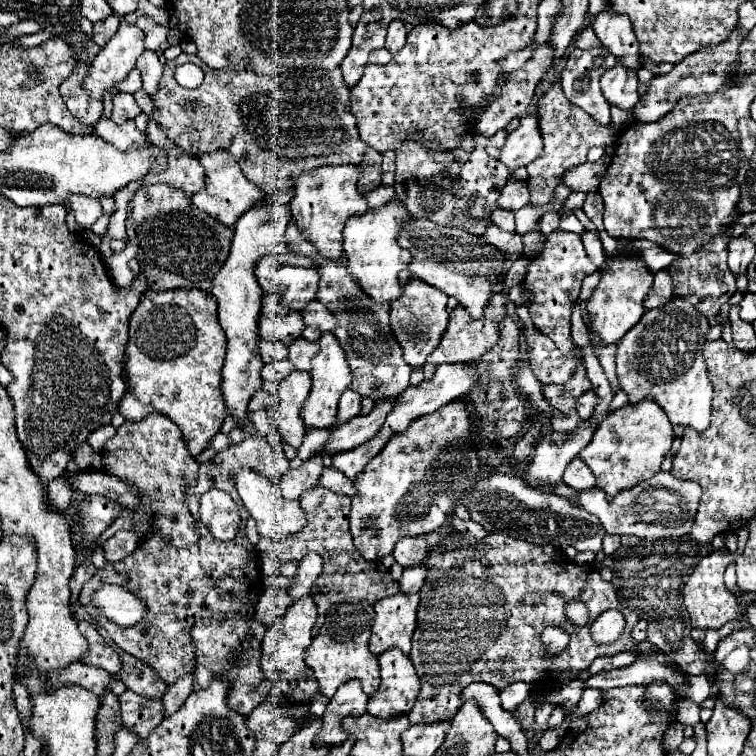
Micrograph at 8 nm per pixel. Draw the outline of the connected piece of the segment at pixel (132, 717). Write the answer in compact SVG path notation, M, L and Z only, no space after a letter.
M128 689L120 695L120 711L122 725L136 733L140 739L146 739L146 735L164 719L160 701L142 699L142 695L134 695Z

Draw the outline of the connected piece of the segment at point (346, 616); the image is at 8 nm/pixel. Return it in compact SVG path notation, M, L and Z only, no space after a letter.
M352 601L344 611L334 611L328 615L322 625L318 637L314 637L312 645L306 651L306 665L312 669L314 679L318 681L318 691L328 699L336 693L336 689L350 681L360 679L362 689L372 695L380 685L380 667L376 657L368 653L368 637L374 621L374 609L368 601Z

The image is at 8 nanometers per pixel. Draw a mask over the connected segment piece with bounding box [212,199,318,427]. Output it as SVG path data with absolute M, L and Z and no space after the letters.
M264 199L264 203L258 209L250 209L248 213L244 213L234 225L236 233L232 239L230 255L222 271L216 275L216 281L212 287L212 295L218 299L218 321L227 337L226 359L222 367L222 395L224 395L228 413L236 419L240 427L248 423L248 401L262 385L260 371L264 365L258 353L258 339L260 339L258 317L260 317L260 307L262 307L262 289L254 275L254 267L258 259L266 255L274 255L278 259L290 257L290 263L294 267L318 269L312 257L296 255L286 247L284 233L286 233L288 221L290 221L288 205L272 201L272 199Z

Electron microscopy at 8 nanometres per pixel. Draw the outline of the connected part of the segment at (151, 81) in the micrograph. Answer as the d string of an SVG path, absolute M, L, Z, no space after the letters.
M144 51L140 57L138 57L138 63L136 63L136 69L140 71L142 75L142 89L152 97L154 91L158 89L158 81L162 77L162 63L158 61L158 55L154 51Z

